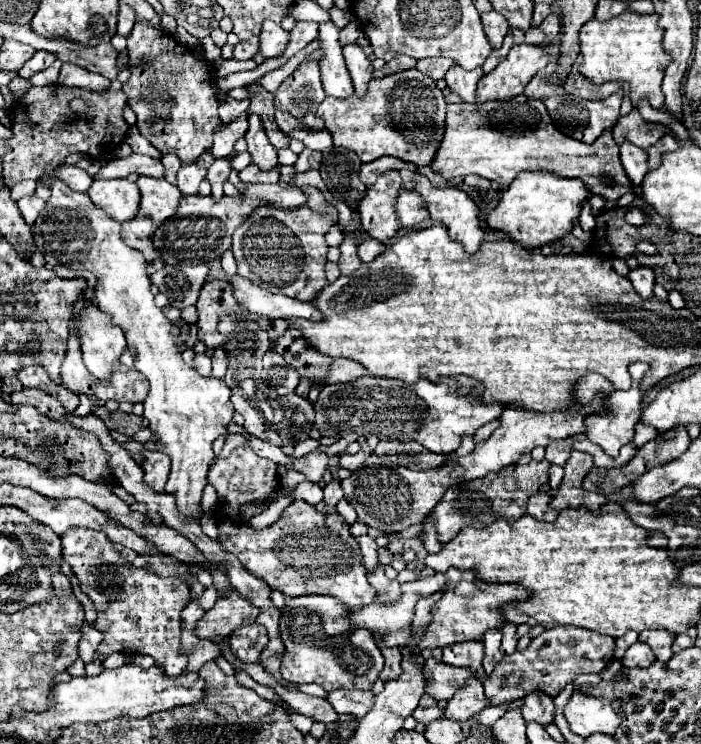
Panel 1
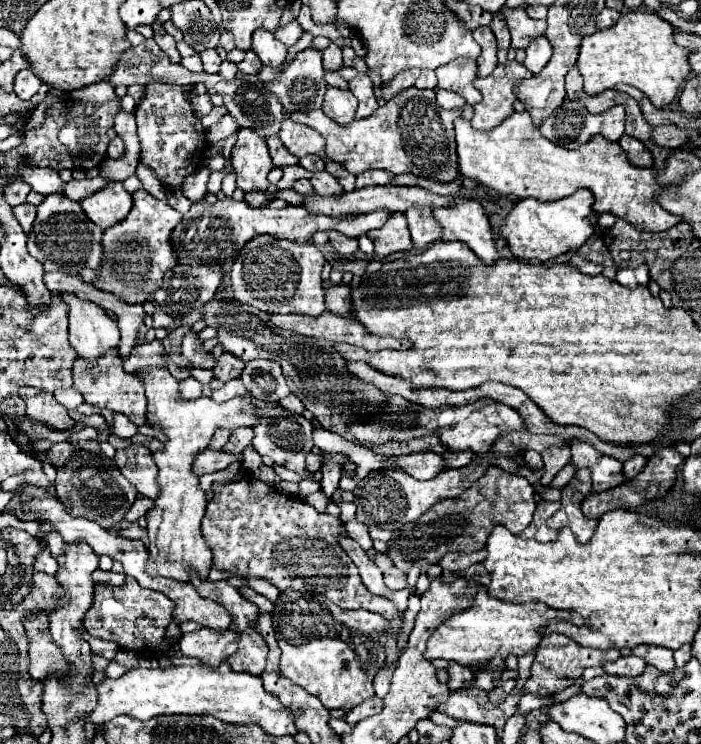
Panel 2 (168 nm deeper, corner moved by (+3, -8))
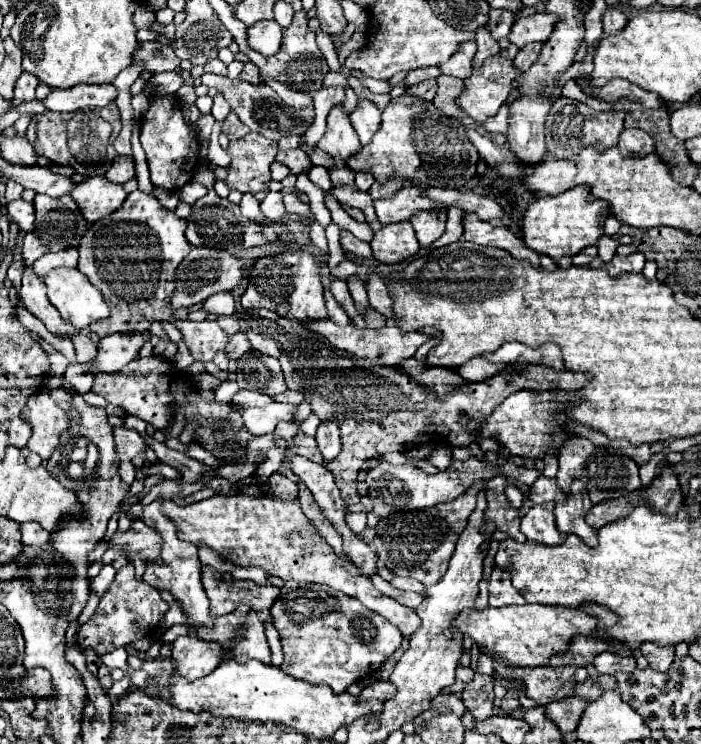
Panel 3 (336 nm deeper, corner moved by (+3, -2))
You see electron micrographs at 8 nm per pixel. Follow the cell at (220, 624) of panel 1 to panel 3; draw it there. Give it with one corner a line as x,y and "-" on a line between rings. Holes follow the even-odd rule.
182,635
172,643
172,659
174,669
178,675
184,675
184,679
200,679
208,675
212,669
216,669
222,661
222,647
216,643
202,641
198,637

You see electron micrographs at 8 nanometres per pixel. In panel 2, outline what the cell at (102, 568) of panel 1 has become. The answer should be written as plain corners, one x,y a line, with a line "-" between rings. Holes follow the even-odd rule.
130,576
124,585
96,585
94,589
94,603
84,617
84,627
92,637
114,641
122,649
130,649
142,655
163,653
168,645
166,629
172,621
172,611
176,603
160,591
143,588
-
146,654
146,655
145,655

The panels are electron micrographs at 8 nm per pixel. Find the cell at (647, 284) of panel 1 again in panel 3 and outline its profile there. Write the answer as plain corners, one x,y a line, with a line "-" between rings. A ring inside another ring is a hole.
632,253
632,255
626,255
626,257
614,257
610,263
606,263
606,271
616,277
620,273
642,273
642,267
644,267
644,255
640,253

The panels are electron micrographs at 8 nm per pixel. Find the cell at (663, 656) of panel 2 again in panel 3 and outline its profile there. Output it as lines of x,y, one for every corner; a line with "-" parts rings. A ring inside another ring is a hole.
642,643
640,651
654,671
668,671
674,661
674,647
658,647
654,643

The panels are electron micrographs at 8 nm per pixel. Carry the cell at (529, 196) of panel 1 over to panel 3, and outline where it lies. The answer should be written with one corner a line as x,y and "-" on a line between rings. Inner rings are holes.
580,185
558,197
536,197
524,213
522,241
526,247
540,255
548,255
554,261
566,255
576,255
582,249
596,245
604,235
604,221
612,215
608,203
590,197
590,187

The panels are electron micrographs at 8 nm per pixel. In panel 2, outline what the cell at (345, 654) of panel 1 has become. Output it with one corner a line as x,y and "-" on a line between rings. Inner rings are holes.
284,591
284,593
280,593
278,601
274,603
272,617
274,617
278,647
282,649
280,671
294,685
302,687
310,695
316,695
326,709
350,711
352,707
374,697
372,679
382,669
384,659
386,659
384,649
378,645
378,637
386,629
386,623
388,623
382,615
376,615
366,609
358,609
358,611
340,609
324,595
314,599
314,597
296,593
296,591

